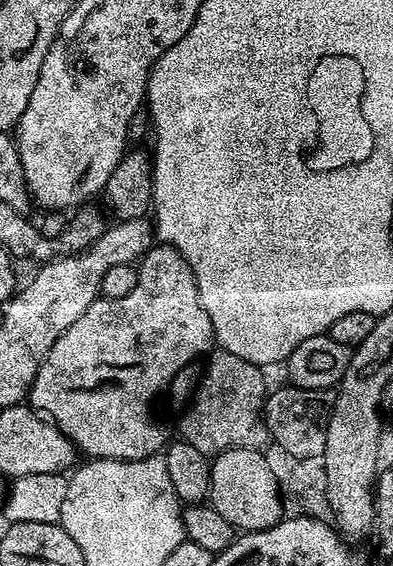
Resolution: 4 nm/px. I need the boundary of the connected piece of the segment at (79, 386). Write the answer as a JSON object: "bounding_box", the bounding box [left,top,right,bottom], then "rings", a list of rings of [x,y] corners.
{"bounding_box":[29,242,215,460],"rings":[[[162,242],[156,243],[137,264],[137,286],[133,286],[133,290],[129,290],[129,294],[125,298],[96,298],[89,306],[89,310],[85,310],[85,314],[81,314],[81,318],[77,318],[77,322],[73,322],[71,326],[57,340],[49,350],[47,356],[43,360],[43,365],[37,370],[37,378],[31,383],[29,393],[30,407],[36,412],[47,417],[51,423],[57,425],[62,432],[69,437],[72,444],[80,453],[84,452],[84,457],[94,458],[97,460],[140,460],[141,458],[149,458],[150,456],[162,453],[165,445],[168,443],[169,437],[163,429],[161,421],[155,417],[155,399],[163,392],[163,387],[186,366],[190,360],[195,360],[199,355],[210,353],[213,348],[215,331],[209,322],[209,314],[205,314],[205,306],[201,306],[201,298],[197,290],[197,282],[193,270],[189,266],[189,262],[185,262],[185,258],[172,248],[170,244]]]}

